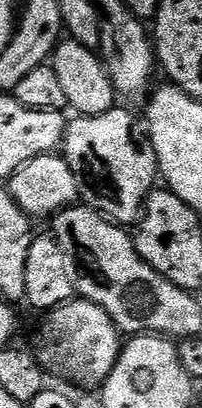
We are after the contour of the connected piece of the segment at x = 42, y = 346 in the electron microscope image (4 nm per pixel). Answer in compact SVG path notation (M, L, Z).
M74 297L53 310L44 312L41 328L37 331L35 354L46 372L62 375L81 387L100 388L115 369L123 346L122 332L99 305L89 299Z

